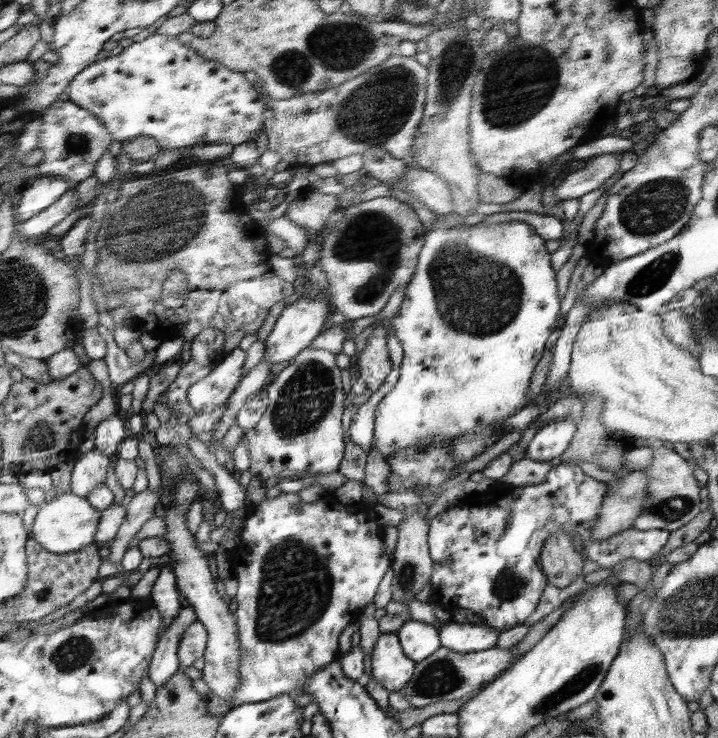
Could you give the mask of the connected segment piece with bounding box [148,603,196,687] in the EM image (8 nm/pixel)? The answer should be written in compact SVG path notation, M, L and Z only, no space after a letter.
M184 604L177 612L174 622L165 628L164 634L157 639L157 648L149 667L149 678L155 686L162 686L173 674L182 670L177 655L183 630L196 620L194 609Z

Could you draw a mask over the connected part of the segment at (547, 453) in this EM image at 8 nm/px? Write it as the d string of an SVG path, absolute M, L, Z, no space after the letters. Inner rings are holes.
M567 419L544 425L528 444L526 457L539 461L558 461L570 446L576 431L577 424Z

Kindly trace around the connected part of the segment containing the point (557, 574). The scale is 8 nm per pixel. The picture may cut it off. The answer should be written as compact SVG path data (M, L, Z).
M563 530L547 539L540 561L547 581L558 588L570 586L584 568L580 552L576 551L571 537Z

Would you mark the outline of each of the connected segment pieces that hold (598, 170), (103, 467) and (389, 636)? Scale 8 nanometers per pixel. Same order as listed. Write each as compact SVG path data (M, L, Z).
M620 153L603 154L590 159L579 170L568 174L565 180L555 186L556 196L561 200L581 198L584 194L600 188L620 168Z
M95 447L82 454L75 460L72 470L71 493L86 499L95 488L104 485L109 464L109 457Z
M381 633L370 656L376 682L380 682L388 692L405 690L417 662L404 654L395 633Z

